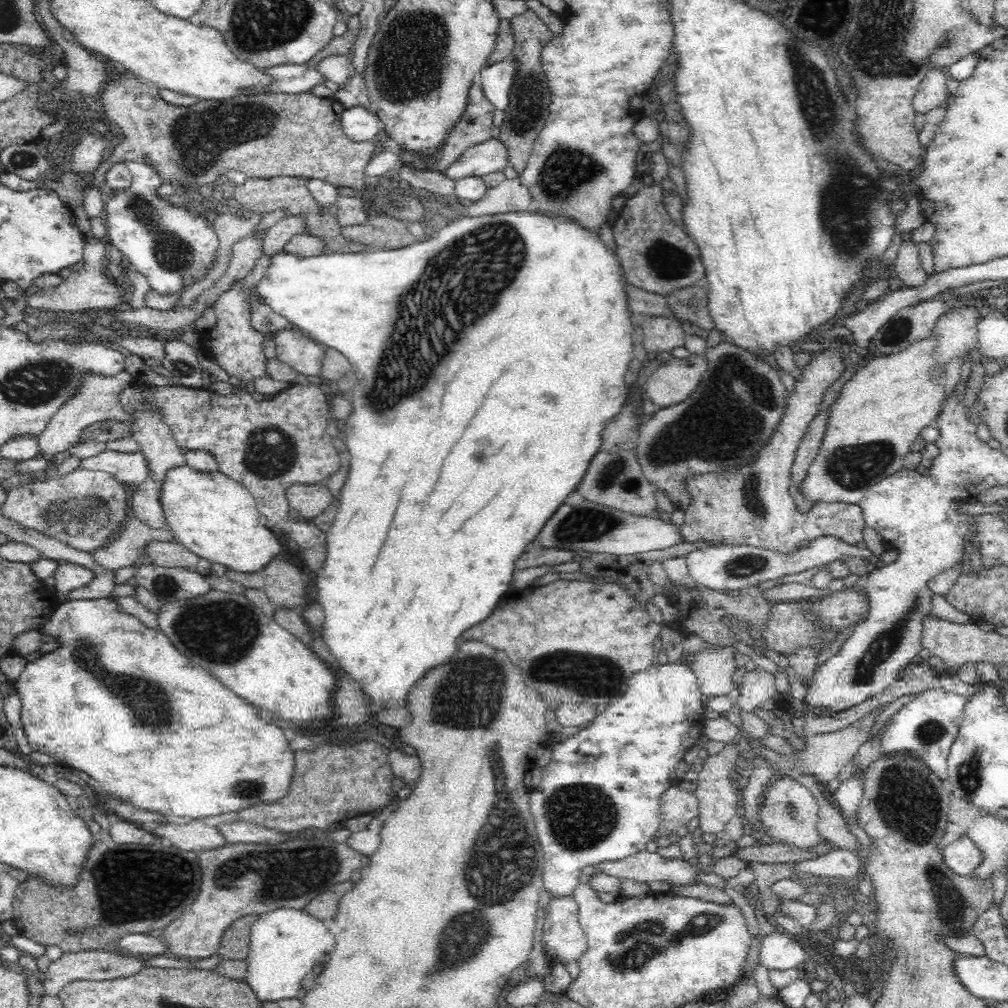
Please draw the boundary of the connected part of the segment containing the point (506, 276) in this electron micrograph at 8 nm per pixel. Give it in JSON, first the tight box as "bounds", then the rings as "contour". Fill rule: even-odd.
{"bounds":[255,212,634,714],"contour":[[[508,212],[506,214],[486,216],[454,216],[454,218],[458,218],[458,220],[452,220],[448,226],[444,226],[438,232],[436,240],[414,242],[408,248],[397,248],[394,250],[378,249],[377,251],[362,250],[356,253],[334,252],[311,257],[300,257],[286,251],[278,252],[278,254],[270,257],[268,268],[255,288],[255,294],[261,302],[268,305],[276,314],[280,314],[290,324],[309,334],[308,337],[310,339],[322,345],[328,345],[346,356],[357,378],[355,385],[350,391],[352,414],[346,418],[344,426],[346,432],[345,444],[350,452],[348,474],[341,488],[338,514],[336,514],[326,536],[326,565],[324,569],[316,572],[316,578],[318,578],[316,580],[318,597],[314,602],[314,607],[323,612],[325,616],[321,628],[316,630],[316,635],[320,636],[327,644],[332,656],[337,658],[336,661],[338,661],[340,668],[346,671],[352,679],[360,683],[364,691],[372,697],[372,708],[370,709],[372,709],[372,713],[376,714],[380,710],[392,708],[392,706],[404,708],[410,687],[426,670],[434,665],[445,663],[456,652],[456,647],[460,641],[460,634],[464,630],[472,628],[475,624],[486,620],[486,617],[490,616],[490,613],[497,607],[500,597],[510,588],[512,575],[515,572],[514,562],[516,558],[522,556],[526,546],[537,538],[552,514],[566,502],[566,498],[573,491],[576,491],[578,483],[582,480],[584,474],[586,474],[594,455],[599,452],[601,447],[600,431],[604,429],[604,424],[606,424],[609,418],[620,412],[620,407],[628,400],[631,386],[630,380],[624,376],[624,372],[628,370],[630,358],[633,359],[632,336],[630,336],[630,332],[634,333],[634,324],[630,321],[631,313],[627,310],[626,296],[623,291],[623,284],[621,284],[624,278],[615,253],[607,250],[598,235],[590,234],[587,230],[583,230],[583,228],[580,228],[573,222],[572,224],[562,224],[562,220],[546,220],[544,216],[528,214],[528,212]],[[416,292],[418,292],[418,306],[414,302]]]}

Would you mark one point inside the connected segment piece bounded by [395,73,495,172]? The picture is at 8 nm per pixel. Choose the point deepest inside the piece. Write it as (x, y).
(474, 126)

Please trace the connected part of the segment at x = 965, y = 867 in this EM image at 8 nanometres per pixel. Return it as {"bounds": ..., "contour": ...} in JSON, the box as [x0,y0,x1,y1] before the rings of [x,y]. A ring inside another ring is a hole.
{"bounds":[942,834,984,876],"contour":[[[968,834],[945,846],[942,855],[946,865],[960,876],[972,875],[984,860],[982,849],[968,837]]]}

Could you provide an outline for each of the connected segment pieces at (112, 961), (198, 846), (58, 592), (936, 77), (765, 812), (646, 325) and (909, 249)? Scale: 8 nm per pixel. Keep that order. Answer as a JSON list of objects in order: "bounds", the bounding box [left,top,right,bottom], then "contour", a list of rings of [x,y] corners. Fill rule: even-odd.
[{"bounds":[44,949,144,997],"contour":[[[94,949],[78,952],[63,952],[58,960],[48,965],[48,973],[44,976],[44,989],[46,995],[55,997],[68,984],[78,980],[102,981],[114,980],[118,977],[132,976],[140,972],[144,963],[138,958],[123,956],[120,950]]]},{"bounds":[154,819,228,851],"contour":[[[202,819],[192,820],[187,824],[160,824],[154,830],[160,836],[168,837],[182,850],[201,851],[222,848],[228,844],[226,837],[220,834],[218,827],[207,825]]]},{"bounds":[51,564,94,602],"contour":[[[78,564],[59,565],[51,580],[55,585],[54,594],[64,602],[70,592],[88,586],[94,580],[94,574],[92,570]]]},{"bounds":[912,67,950,113],"contour":[[[932,67],[927,70],[924,80],[918,86],[918,92],[914,95],[912,106],[916,113],[929,112],[933,108],[946,102],[950,96],[946,88],[946,76],[940,67]]]},{"bounds":[760,780,824,849],"contour":[[[777,780],[765,793],[765,801],[760,806],[760,819],[766,836],[774,838],[775,842],[796,845],[807,849],[816,841],[824,840],[818,833],[818,804],[810,788],[802,784],[802,780]]]},{"bounds":[640,316,684,352],"contour":[[[645,316],[640,322],[642,344],[646,352],[670,351],[684,346],[684,329],[670,317]]]},{"bounds":[893,240,928,288],"contour":[[[912,240],[903,241],[894,260],[893,267],[896,270],[896,276],[908,288],[922,286],[928,276],[919,260],[918,245]]]}]

